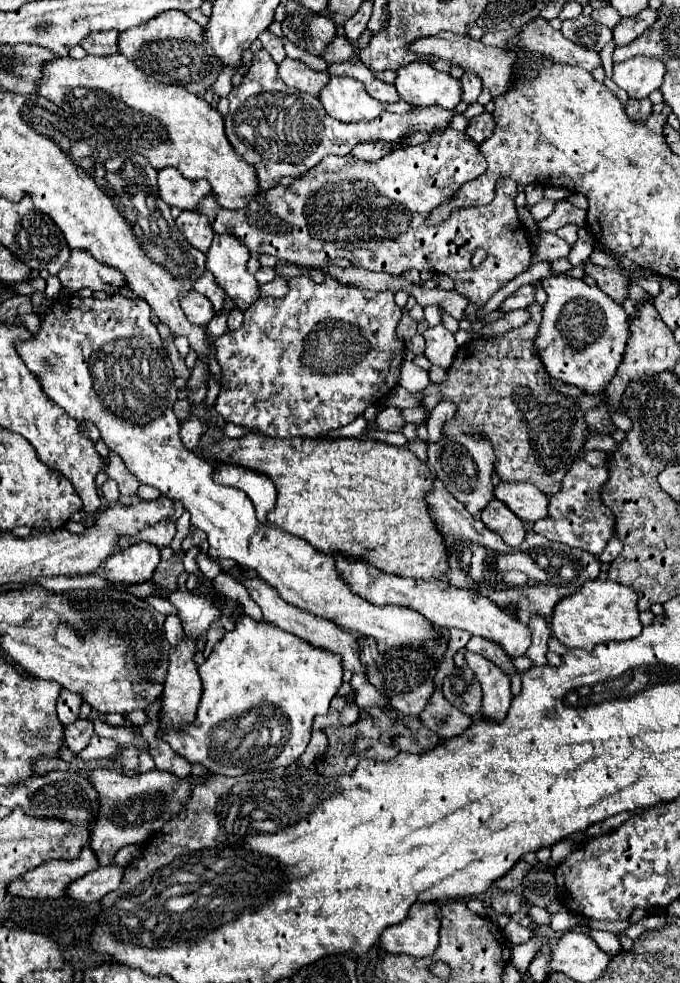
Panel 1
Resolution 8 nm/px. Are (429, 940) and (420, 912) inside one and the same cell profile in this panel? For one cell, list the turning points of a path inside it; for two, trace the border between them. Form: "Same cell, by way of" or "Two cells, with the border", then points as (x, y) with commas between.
Same cell, by way of (426, 931)

